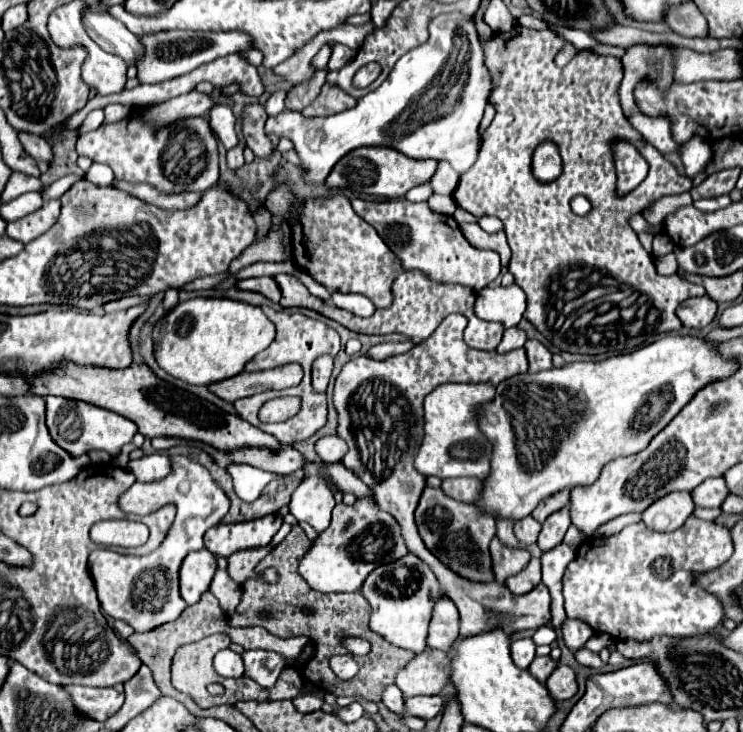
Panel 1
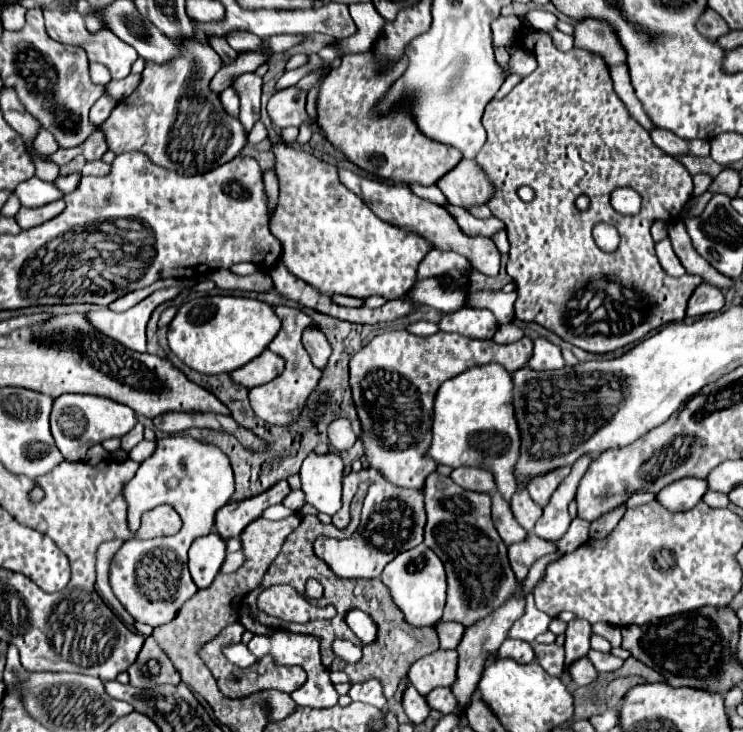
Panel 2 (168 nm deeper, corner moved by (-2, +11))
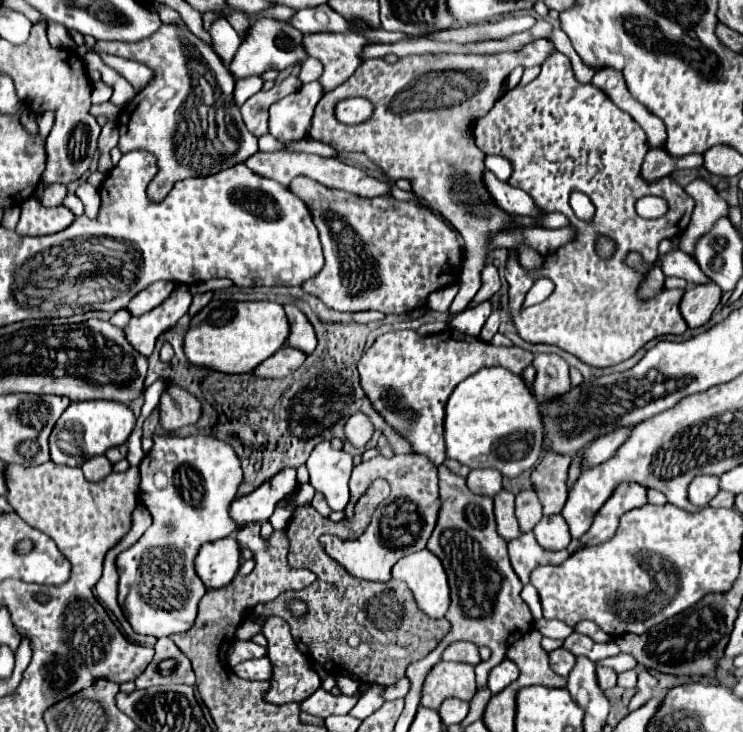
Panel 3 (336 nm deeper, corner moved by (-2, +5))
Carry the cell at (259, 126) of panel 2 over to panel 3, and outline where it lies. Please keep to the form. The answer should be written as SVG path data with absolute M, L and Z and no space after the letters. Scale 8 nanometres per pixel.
M290 75L289 78L285 78L281 84L275 84L271 90L261 90L259 94L251 96L243 106L241 106L241 116L243 116L243 122L247 126L247 130L261 138L263 134L269 132L269 126L267 126L267 110L273 102L277 102L279 98L283 98L285 94L291 94L295 92L297 88L301 86L299 78L297 76Z

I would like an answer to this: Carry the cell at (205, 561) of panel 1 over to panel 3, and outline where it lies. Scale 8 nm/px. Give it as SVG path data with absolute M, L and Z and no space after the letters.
M231 536L207 542L195 558L195 572L207 590L227 586L239 568L239 544Z

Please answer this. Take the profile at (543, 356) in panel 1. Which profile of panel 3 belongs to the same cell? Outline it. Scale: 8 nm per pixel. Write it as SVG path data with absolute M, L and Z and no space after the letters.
M537 354L533 360L533 366L537 370L537 378L533 382L533 392L539 402L545 402L547 398L551 398L555 394L563 394L571 388L569 366L561 356Z

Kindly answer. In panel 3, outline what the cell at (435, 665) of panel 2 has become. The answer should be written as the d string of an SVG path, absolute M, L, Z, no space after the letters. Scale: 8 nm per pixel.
M441 660L423 682L421 704L437 710L445 698L471 700L475 692L475 666Z

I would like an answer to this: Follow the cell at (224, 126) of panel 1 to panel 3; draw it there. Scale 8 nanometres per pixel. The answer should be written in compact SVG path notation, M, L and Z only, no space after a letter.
M243 78L235 84L235 92L233 92L233 100L237 106L243 106L243 102L247 98L251 98L253 94L257 94L263 86L263 80L261 78Z

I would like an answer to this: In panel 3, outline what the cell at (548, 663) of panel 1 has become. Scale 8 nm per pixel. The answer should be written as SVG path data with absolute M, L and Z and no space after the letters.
M557 648L557 650L549 652L549 664L555 674L567 678L567 674L571 672L571 666L575 664L575 656L571 652L567 652L565 648Z

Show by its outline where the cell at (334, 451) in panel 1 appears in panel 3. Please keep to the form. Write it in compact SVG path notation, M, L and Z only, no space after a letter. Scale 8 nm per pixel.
M353 414L345 424L345 442L355 448L363 448L373 434L373 426L365 414Z

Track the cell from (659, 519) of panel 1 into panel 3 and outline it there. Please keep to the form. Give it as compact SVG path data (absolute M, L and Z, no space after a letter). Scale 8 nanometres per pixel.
M699 476L689 484L689 502L693 506L707 506L709 500L719 492L719 478L717 476Z

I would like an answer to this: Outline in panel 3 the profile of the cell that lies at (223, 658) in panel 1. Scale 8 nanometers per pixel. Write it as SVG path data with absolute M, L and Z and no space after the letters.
M267 656L259 660L245 660L243 664L237 664L233 672L243 680L269 680L271 676L271 662Z

